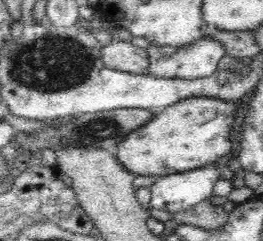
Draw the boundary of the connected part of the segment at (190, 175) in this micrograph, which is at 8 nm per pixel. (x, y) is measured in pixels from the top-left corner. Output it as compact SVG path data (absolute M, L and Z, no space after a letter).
M218 166L187 170L159 177L151 187L151 208L170 213L192 209L213 195L213 185L222 178Z

